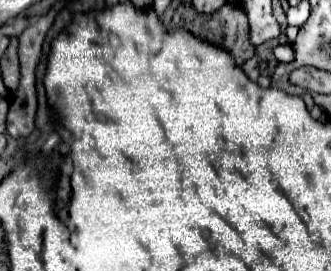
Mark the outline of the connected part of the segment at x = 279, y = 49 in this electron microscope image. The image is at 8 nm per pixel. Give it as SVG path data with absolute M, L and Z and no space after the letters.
M276 45L276 47L272 49L272 53L274 53L276 61L282 61L282 63L288 63L288 61L294 59L294 51L292 51L290 45Z

